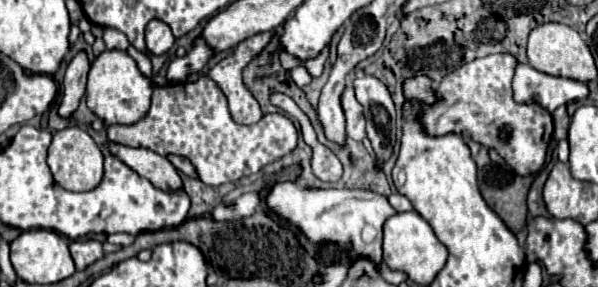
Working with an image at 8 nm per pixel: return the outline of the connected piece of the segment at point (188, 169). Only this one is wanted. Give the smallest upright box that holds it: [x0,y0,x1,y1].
[168,155,198,179]

